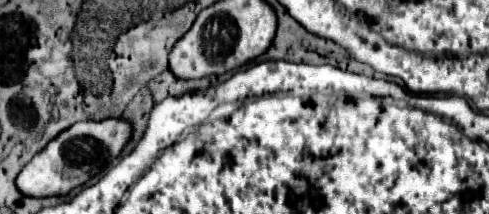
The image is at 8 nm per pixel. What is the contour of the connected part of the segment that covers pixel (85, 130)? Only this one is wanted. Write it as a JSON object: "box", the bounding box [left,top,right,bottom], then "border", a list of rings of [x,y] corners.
{"box":[16,120,132,198],"border":[[[102,120],[102,122],[78,122],[56,136],[46,148],[42,148],[18,174],[16,186],[22,194],[44,198],[44,196],[58,196],[68,194],[76,186],[88,182],[94,174],[98,174],[112,158],[116,158],[124,144],[132,134],[132,126],[124,120]]]}

